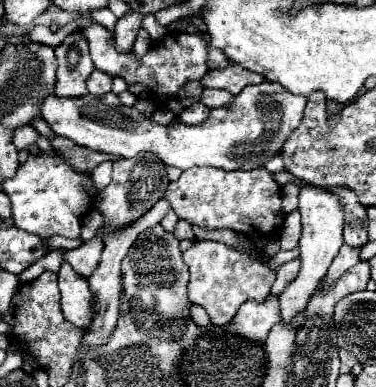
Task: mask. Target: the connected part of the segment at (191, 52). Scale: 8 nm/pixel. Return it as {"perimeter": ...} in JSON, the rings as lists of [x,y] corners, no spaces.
{"perimeter":[[[91,22],[85,28],[79,28],[79,32],[89,42],[89,52],[93,58],[93,64],[97,70],[107,72],[109,76],[121,76],[127,84],[143,84],[149,88],[151,96],[159,104],[167,104],[171,98],[177,98],[177,90],[185,86],[191,80],[201,80],[207,74],[207,48],[209,44],[203,40],[201,34],[189,34],[189,32],[171,32],[161,42],[153,44],[149,52],[143,56],[141,62],[135,60],[135,54],[119,54],[113,44],[113,34],[107,32],[101,24]]]}

